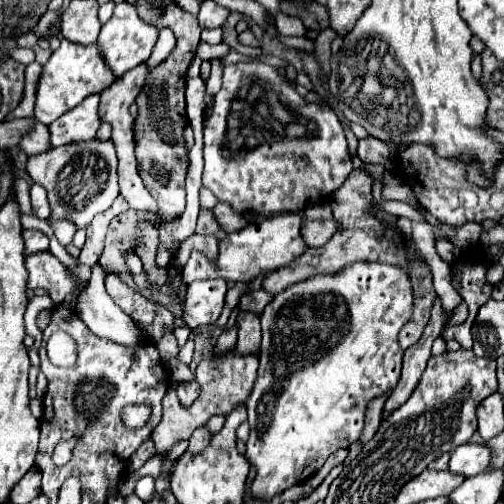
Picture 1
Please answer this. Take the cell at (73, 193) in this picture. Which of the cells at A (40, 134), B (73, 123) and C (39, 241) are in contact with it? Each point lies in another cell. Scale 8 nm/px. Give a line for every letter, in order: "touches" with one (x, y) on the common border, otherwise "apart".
A: touches (40, 152)
B: touches (72, 142)
C: apart

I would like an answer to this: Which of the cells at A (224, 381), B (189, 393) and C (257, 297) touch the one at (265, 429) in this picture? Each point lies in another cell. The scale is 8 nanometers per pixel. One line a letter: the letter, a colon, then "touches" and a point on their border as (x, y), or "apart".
A: touches (250, 392)
B: apart
C: touches (265, 306)

